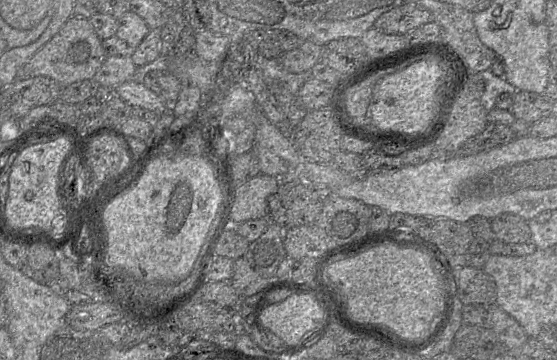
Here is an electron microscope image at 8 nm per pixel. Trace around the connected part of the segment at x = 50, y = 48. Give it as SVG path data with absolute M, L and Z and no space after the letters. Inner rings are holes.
M72 16L59 32L21 67L18 79L45 76L57 82L61 87L66 87L78 81L93 79L104 60L102 40L94 31L89 19Z

